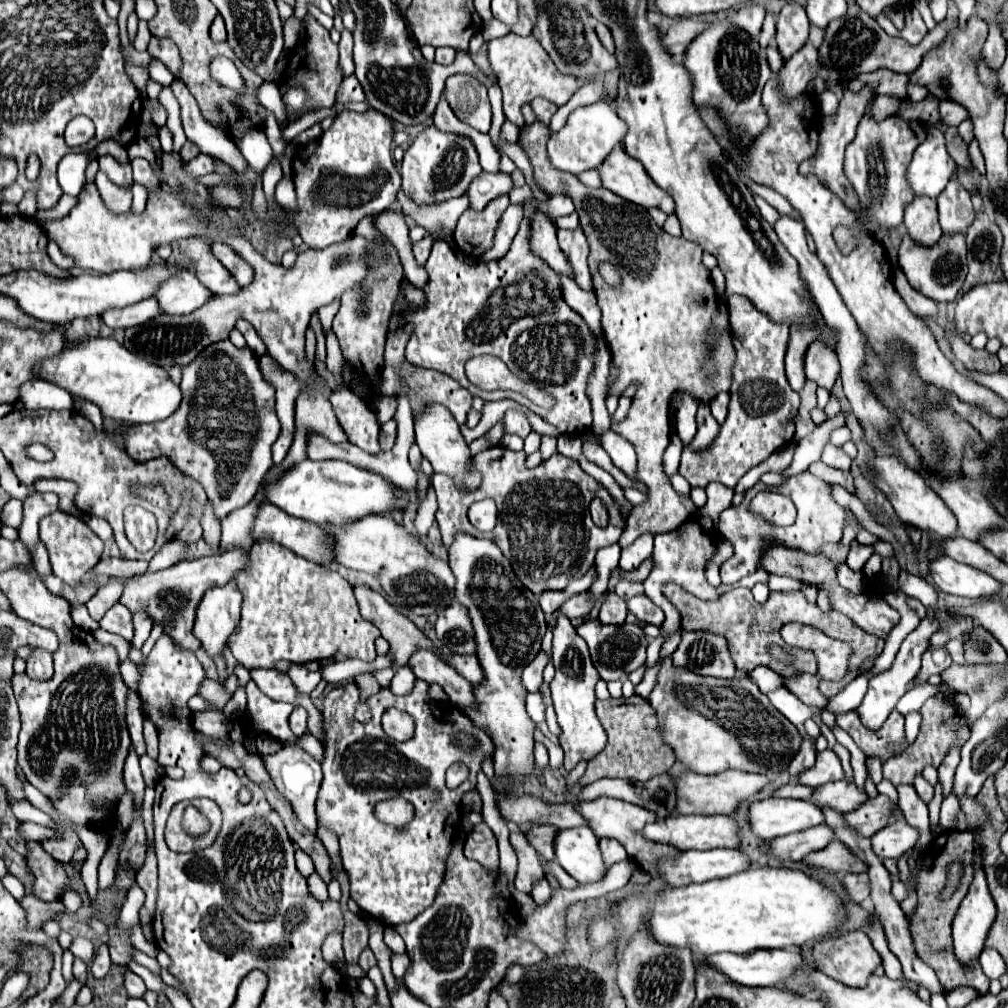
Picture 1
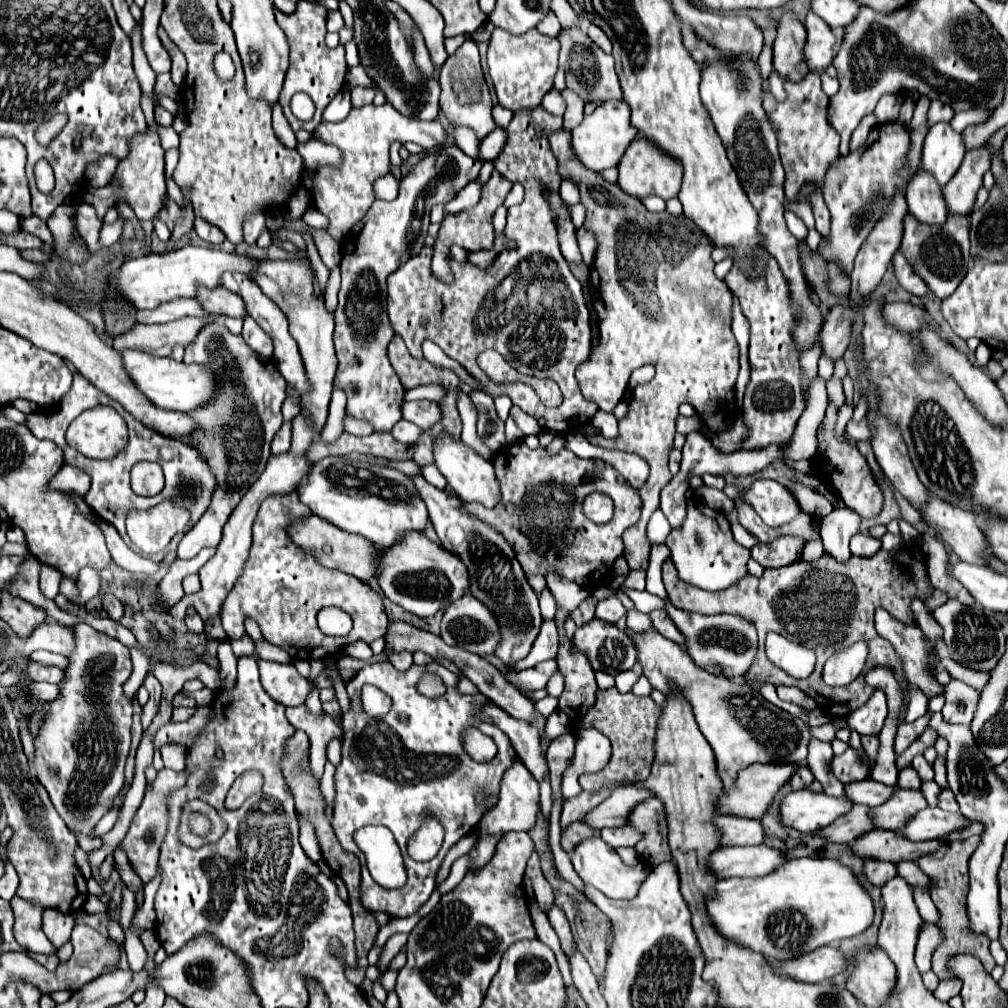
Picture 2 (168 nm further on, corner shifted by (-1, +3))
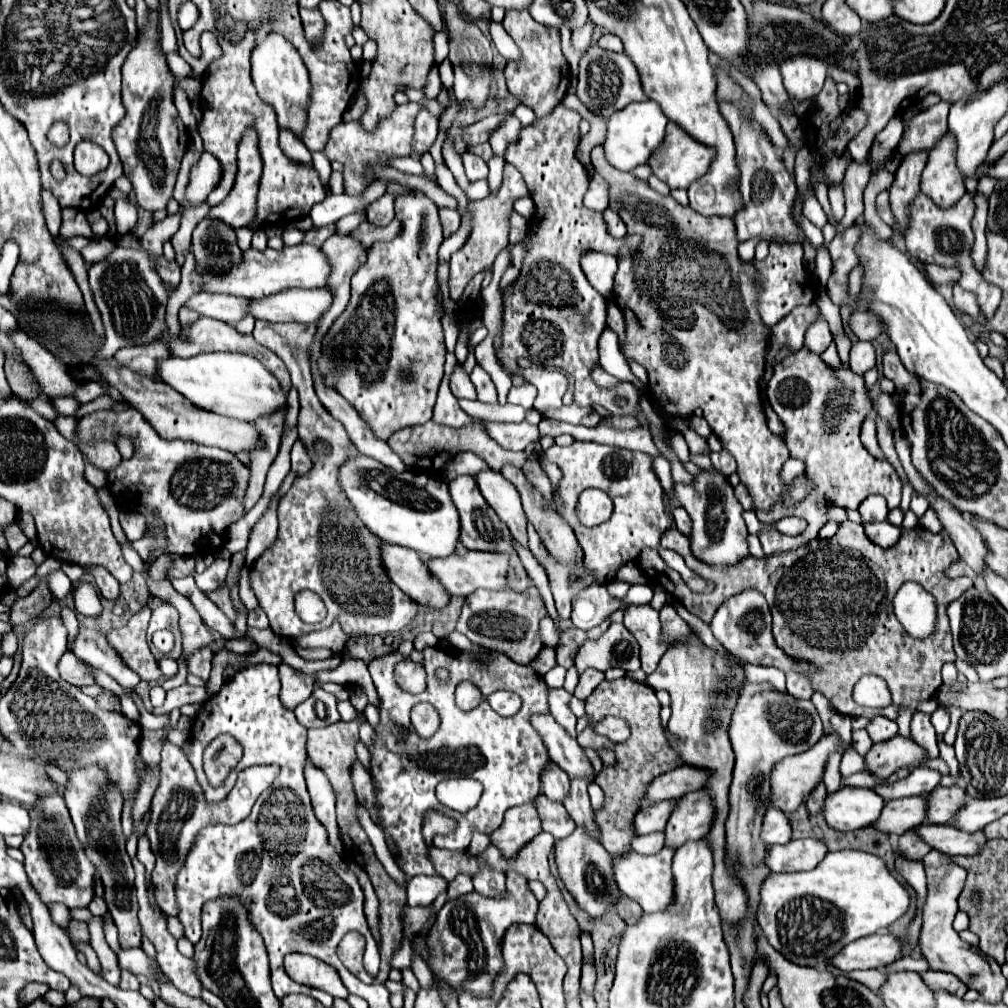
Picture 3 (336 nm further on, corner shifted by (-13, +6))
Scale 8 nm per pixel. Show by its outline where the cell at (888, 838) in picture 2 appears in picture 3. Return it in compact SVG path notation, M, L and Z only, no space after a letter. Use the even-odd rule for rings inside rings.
M951 824L945 826L917 826L917 834L931 844L935 850L941 850L947 856L975 856L985 846L985 832L979 830L975 834L967 834L955 830Z

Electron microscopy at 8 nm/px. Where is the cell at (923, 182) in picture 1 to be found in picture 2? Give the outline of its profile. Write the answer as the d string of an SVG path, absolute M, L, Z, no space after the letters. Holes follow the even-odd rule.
M937 123L929 129L923 153L921 153L921 169L931 173L939 185L945 185L959 169L965 155L965 147L961 135L955 133L949 123Z

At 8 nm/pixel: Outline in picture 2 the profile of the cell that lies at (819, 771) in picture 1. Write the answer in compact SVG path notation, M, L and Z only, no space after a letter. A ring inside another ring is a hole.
M851 747L843 755L835 755L831 761L831 773L845 785L849 781L861 781L869 777L869 763L861 761L859 753Z

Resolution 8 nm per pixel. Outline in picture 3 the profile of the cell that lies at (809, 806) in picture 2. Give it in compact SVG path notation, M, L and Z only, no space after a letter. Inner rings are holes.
M845 786L827 796L823 816L835 830L859 830L877 822L885 800L873 788Z

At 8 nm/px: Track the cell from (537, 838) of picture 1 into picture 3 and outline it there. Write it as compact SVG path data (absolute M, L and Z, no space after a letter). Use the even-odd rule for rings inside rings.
M619 678L619 680L611 680L611 682L603 680L593 690L593 694L585 700L585 708L587 708L587 714L591 716L591 726L587 726L577 736L579 746L591 748L597 752L601 748L607 748L607 750L615 752L615 756L617 756L615 764L603 766L595 778L595 782L605 792L605 806L603 806L603 810L595 812L595 820L601 828L601 840L599 842L605 846L605 850L611 856L627 854L627 850L631 850L631 840L637 836L633 818L639 812L639 798L643 798L643 790L647 790L647 786L653 782L653 778L681 766L683 760L679 760L675 750L665 740L665 732L663 732L661 718L659 718L661 704L659 704L655 690L651 686L635 682L631 678ZM603 716L619 716L619 718L627 720L631 726L629 740L623 744L615 744L609 738L597 736L593 732L593 726Z

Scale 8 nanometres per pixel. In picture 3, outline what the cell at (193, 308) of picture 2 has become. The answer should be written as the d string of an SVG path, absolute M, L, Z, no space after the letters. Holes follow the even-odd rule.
M195 294L193 298L187 300L187 308L199 312L201 316L217 318L227 324L237 324L245 314L247 314L247 302L249 298L239 298L231 294Z

